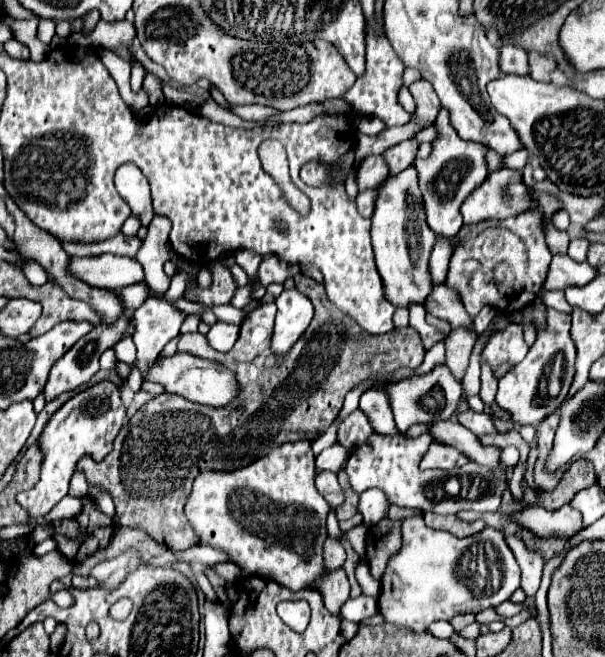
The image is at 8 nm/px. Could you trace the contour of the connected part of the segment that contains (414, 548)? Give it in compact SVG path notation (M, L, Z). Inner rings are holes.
M415 516L405 518L401 530L403 546L389 560L379 594L379 610L389 624L423 632L431 622L495 608L521 586L521 568L503 534L495 528L487 526L471 538L457 538L427 528L423 518ZM491 568L495 568L495 576Z

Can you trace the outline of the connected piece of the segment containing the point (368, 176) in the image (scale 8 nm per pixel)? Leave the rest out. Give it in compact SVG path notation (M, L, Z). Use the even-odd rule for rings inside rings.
M367 156L365 162L359 166L359 174L357 174L359 192L377 188L381 182L387 180L387 176L389 176L389 166L383 160L383 156Z

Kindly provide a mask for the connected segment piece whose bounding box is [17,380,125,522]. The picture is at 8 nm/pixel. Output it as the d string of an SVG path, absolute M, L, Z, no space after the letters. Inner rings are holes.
M109 380L79 392L51 416L39 438L39 444L45 450L45 464L41 464L41 480L35 484L33 490L17 494L17 502L29 512L31 522L45 516L63 496L67 496L69 480L75 472L77 462L83 456L91 456L95 462L101 462L109 454L109 448L113 446L113 440L121 430L123 422L125 406L119 396L119 386Z

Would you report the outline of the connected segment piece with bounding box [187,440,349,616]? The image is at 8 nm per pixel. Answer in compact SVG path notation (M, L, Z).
M301 440L297 444L283 444L261 460L249 464L249 468L239 468L237 472L203 472L193 482L187 516L197 536L201 536L201 544L225 550L241 570L249 570L249 574L259 578L275 580L295 592L307 588L309 582L317 582L325 608L333 616L339 616L341 604L349 598L349 582L343 570L329 572L323 566L323 542L327 538L325 520L331 508L315 488L313 460L315 454L311 450L311 442Z

